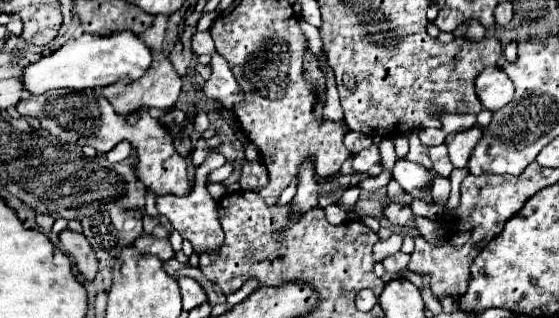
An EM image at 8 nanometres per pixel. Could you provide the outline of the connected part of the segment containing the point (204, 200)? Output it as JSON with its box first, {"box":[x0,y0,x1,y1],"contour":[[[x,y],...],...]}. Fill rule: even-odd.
{"box":[157,149,225,255],"contour":[[[213,149],[213,151],[207,155],[207,159],[197,167],[197,173],[195,173],[195,187],[191,189],[189,195],[185,195],[185,197],[173,197],[173,195],[157,197],[157,211],[159,211],[161,215],[165,215],[165,217],[171,221],[173,229],[179,231],[183,239],[191,241],[195,253],[199,253],[199,255],[201,255],[201,253],[219,253],[219,247],[223,245],[223,229],[221,229],[219,217],[217,217],[217,201],[213,201],[213,197],[211,197],[209,191],[207,191],[207,175],[209,175],[213,169],[221,167],[223,161],[225,161],[223,155],[221,155],[217,149]]]}

